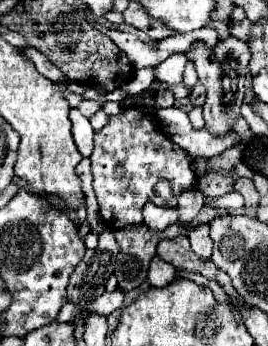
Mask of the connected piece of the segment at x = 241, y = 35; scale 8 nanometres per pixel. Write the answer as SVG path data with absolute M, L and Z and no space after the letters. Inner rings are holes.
M242 19L242 21L230 21L228 23L230 27L230 33L242 41L248 39L248 33L250 33L250 27L252 27L252 21L250 19Z

